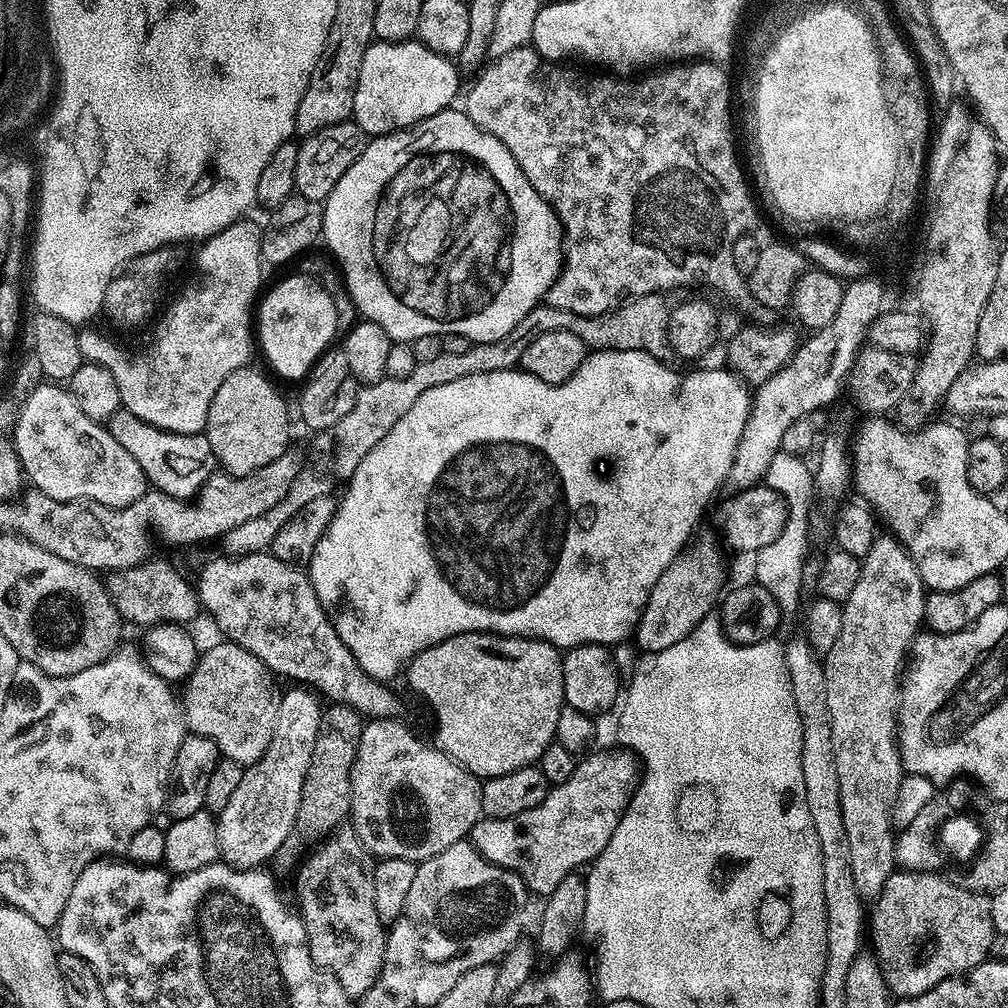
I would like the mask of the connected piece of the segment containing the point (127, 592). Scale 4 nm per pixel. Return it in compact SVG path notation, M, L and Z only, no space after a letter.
M149 558L133 568L121 568L107 581L106 587L112 603L120 611L121 621L132 624L179 624L191 625L196 615L201 615L202 605L197 589L188 585L188 580L168 560Z

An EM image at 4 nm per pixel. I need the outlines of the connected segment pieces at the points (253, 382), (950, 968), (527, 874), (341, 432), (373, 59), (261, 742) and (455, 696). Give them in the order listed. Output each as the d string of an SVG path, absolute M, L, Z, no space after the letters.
M252 366L234 370L230 378L218 386L214 402L210 402L206 435L217 465L229 476L245 476L262 466L270 466L274 458L289 451L288 429L290 423L286 414L287 402L283 395Z
M903 870L893 871L890 878L886 878L886 886L882 886L882 894L876 899L870 908L870 944L874 949L874 955L880 962L880 967L884 970L884 981L888 984L888 991L893 997L907 998L917 996L918 994L926 994L926 990L930 990L934 986L938 986L938 982L948 980L952 976L963 976L965 972L969 972L972 968L976 968L979 964L983 964L989 959L990 953L994 948L994 941L997 939L998 933L994 930L994 922L990 918L990 899L983 892L971 892L969 888L964 887L963 883L947 880L944 874L935 872L906 872Z
M627 750L619 751L596 752L585 760L581 759L574 774L570 774L566 782L551 785L546 798L542 798L538 806L522 810L522 814L514 814L514 818L481 818L471 830L470 843L490 862L517 872L524 880L529 893L536 895L537 892L540 898L547 898L557 888L558 882L562 882L562 878L591 865L596 856L606 850L610 834L618 830L618 822L628 809L628 803L632 801L638 783L637 757Z
M662 292L634 296L631 300L624 301L619 308L611 308L609 312L603 312L597 316L583 316L574 314L570 310L558 310L547 302L541 302L506 334L506 338L498 338L492 344L473 344L466 354L446 354L442 352L438 358L430 362L417 364L414 374L410 374L401 380L389 380L387 378L365 384L356 393L354 410L346 414L334 426L327 430L315 433L312 445L308 448L308 457L303 457L296 477L286 490L286 494L274 506L270 506L264 514L258 514L256 518L250 518L248 522L242 522L240 526L234 526L232 530L222 537L227 555L249 556L252 552L263 552L271 549L274 534L282 530L282 526L290 520L294 514L306 506L313 498L332 496L335 488L352 479L354 470L390 434L394 422L426 394L434 386L446 386L446 382L454 382L454 378L466 378L470 374L486 374L487 372L501 372L507 368L515 369L520 363L522 354L538 334L546 334L550 330L566 330L570 334L578 334L582 338L585 349L592 352L621 352L622 350L638 350L650 354L654 358L668 362L668 344L666 344L666 310L662 306Z
M415 39L400 44L374 42L362 58L358 90L354 90L352 120L369 137L413 128L426 118L453 107L461 73L449 57L440 56Z
M231 642L223 643L199 653L194 670L183 685L182 704L186 709L186 728L189 733L210 738L214 746L218 746L223 759L247 766L262 759L270 746L282 692L276 689L277 677L257 656L250 654L250 650Z
M463 632L457 636L446 638L437 644L431 644L426 650L422 650L416 657L406 665L406 677L408 684L424 696L426 703L432 707L436 715L436 740L441 752L445 752L450 759L462 765L467 772L471 772L477 778L487 778L498 774L510 774L510 770L533 767L539 761L542 750L550 746L556 739L556 727L559 715L565 708L564 687L562 686L562 662L564 657L561 649L553 646L545 640L531 640L529 636L494 636L490 632Z

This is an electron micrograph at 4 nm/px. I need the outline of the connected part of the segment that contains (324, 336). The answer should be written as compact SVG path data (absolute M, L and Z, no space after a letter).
M294 274L285 280L280 280L272 289L263 293L258 304L258 348L264 351L268 364L280 376L288 380L303 381L312 371L313 364L324 355L326 349L333 343L332 336L337 335L336 311L334 302L330 302L330 294L318 281L310 276Z

